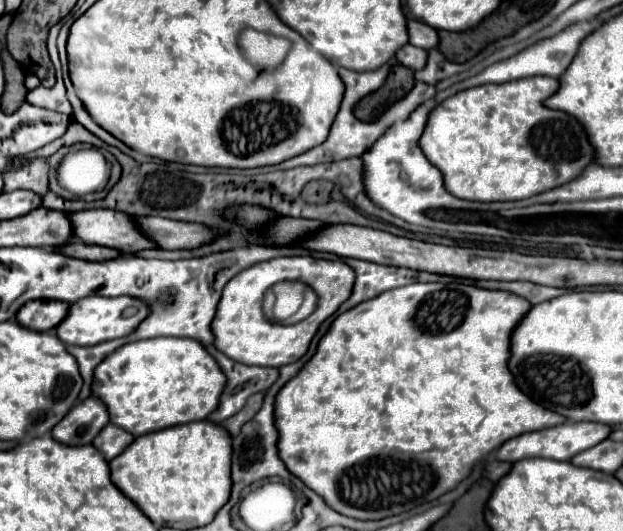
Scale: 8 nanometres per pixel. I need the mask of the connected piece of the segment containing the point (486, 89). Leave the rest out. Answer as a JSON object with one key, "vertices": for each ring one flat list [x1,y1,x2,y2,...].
{"vertices":[[527,77,501,85,473,87,437,105,419,145,427,159,443,171,447,191,469,201,529,199,537,193,555,189,557,185,565,185,565,181,573,181,573,177,579,177,589,165,593,165,595,147,591,145,583,125,563,111,545,107,545,99,549,99,557,89,559,79]]}

